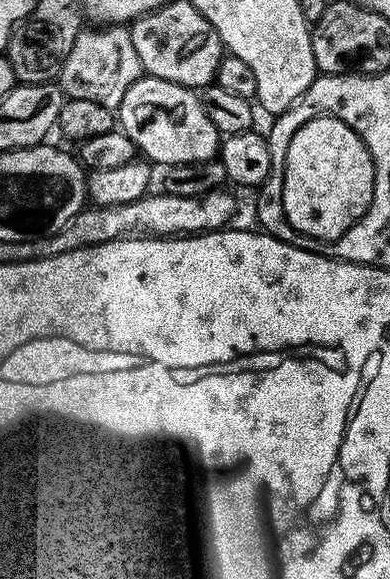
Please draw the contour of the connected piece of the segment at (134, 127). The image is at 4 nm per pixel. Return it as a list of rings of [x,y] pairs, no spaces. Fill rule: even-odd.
[[[141,76],[120,101],[116,122],[122,133],[133,140],[137,153],[154,164],[190,166],[193,162],[217,159],[220,154],[220,135],[216,124],[208,120],[201,97],[189,86]]]

